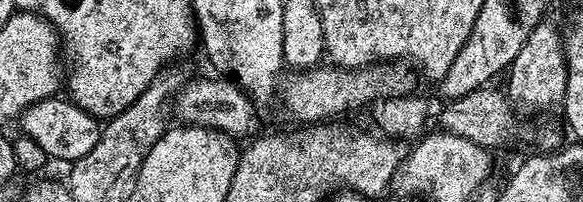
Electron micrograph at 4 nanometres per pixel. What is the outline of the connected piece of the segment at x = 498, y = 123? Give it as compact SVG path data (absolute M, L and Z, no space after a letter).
M483 88L476 92L468 92L468 96L449 99L443 110L441 106L443 103L437 97L434 97L435 99L418 98L419 96L384 98L373 103L374 122L379 126L377 129L391 140L417 139L419 136L425 135L433 127L430 125L438 118L439 124L442 125L439 127L445 133L464 136L466 140L472 140L472 144L480 144L487 148L506 146L509 144L510 138L519 134L528 145L535 146L533 149L539 154L553 154L554 151L562 149L564 126L559 119L558 123L554 118L546 118L550 116L538 116L535 117L538 118L535 122L526 122L521 126L517 116L510 111L512 103L509 97L501 89L498 89L499 91L490 89L494 88Z

